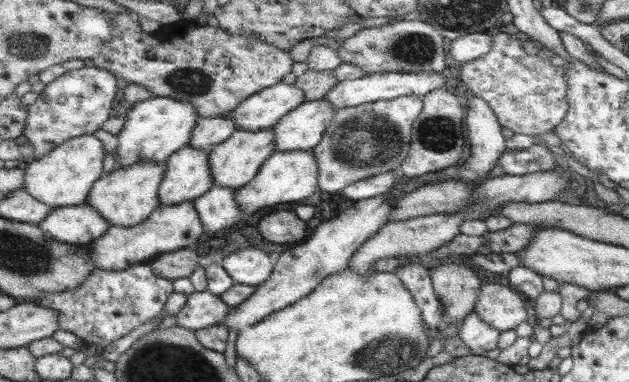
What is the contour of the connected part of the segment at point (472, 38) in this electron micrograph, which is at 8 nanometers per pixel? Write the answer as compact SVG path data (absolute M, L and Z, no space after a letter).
M472 33L461 36L450 42L452 62L459 67L462 63L476 60L488 54L492 45L492 33Z

